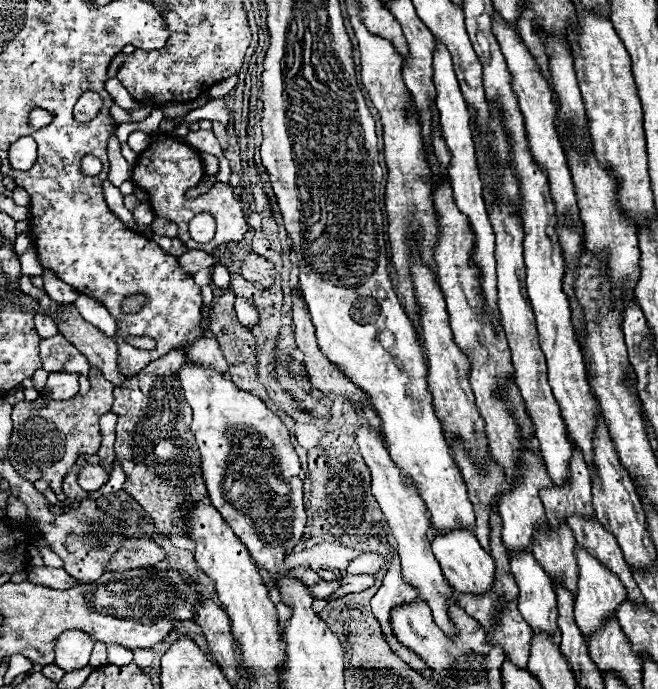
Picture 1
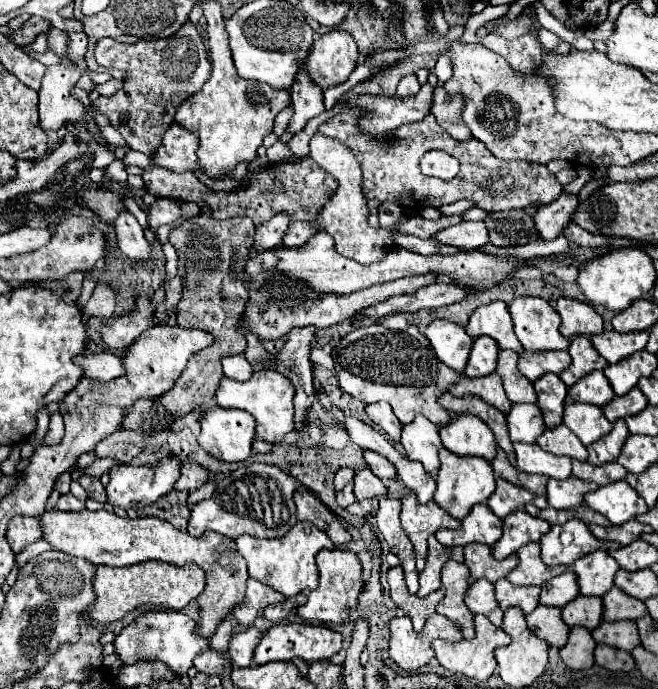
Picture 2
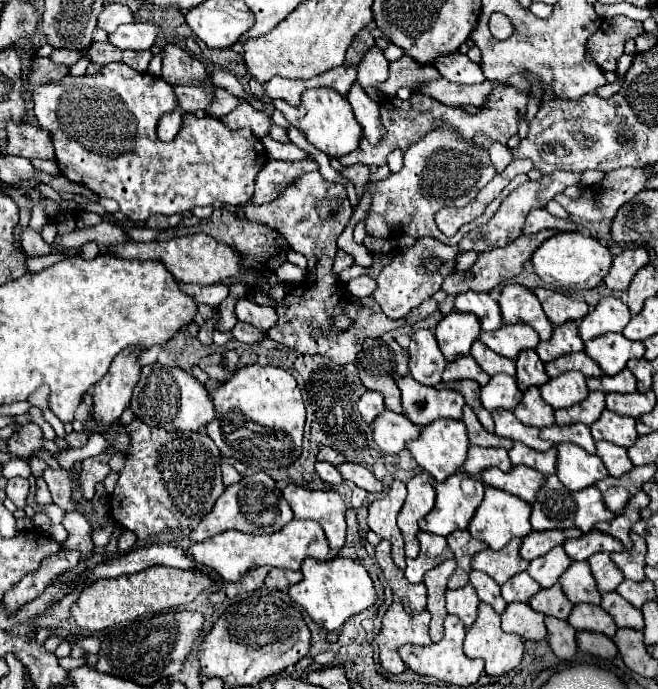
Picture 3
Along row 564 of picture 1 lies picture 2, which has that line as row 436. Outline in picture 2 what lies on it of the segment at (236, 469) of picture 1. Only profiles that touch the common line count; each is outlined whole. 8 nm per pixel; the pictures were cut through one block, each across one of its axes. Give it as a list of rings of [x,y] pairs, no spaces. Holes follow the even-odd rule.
[[[256,370],[252,378],[246,382],[236,382],[224,376],[216,390],[216,400],[222,408],[236,408],[250,412],[256,418],[256,436],[270,444],[278,444],[288,432],[294,430],[294,404],[292,404],[294,394],[296,394],[294,384],[284,374],[276,370]]]

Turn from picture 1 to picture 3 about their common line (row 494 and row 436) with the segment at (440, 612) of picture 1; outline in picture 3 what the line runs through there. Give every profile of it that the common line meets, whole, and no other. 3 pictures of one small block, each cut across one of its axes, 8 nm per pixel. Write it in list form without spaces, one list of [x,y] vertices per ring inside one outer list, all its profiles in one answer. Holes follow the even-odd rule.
[[[384,410],[372,424],[374,442],[380,446],[384,454],[398,454],[406,448],[408,440],[420,436],[420,428],[412,424],[406,416]]]

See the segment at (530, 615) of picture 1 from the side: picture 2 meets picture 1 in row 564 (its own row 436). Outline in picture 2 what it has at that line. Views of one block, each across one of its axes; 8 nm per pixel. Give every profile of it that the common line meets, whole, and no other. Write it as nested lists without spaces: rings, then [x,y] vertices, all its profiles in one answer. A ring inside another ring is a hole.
[[[514,404],[506,416],[512,442],[534,444],[538,436],[546,430],[542,412],[536,404]]]

